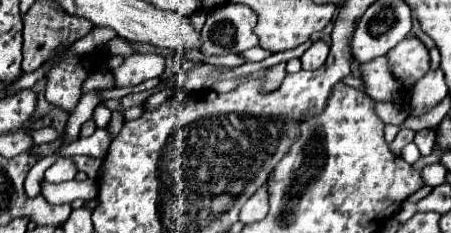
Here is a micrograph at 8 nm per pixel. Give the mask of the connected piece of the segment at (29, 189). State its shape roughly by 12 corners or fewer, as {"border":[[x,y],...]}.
{"border":[[49,155],[35,163],[25,179],[25,195],[41,193],[41,179],[59,157]]}

